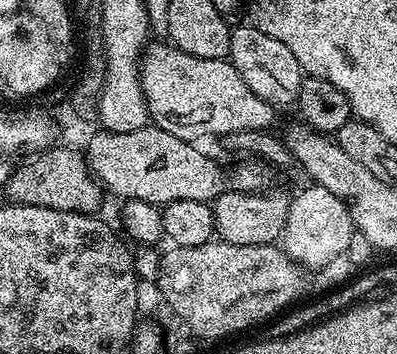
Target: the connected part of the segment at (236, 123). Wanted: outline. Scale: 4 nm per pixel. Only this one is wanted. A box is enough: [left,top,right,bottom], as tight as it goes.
[140,42,275,142]

